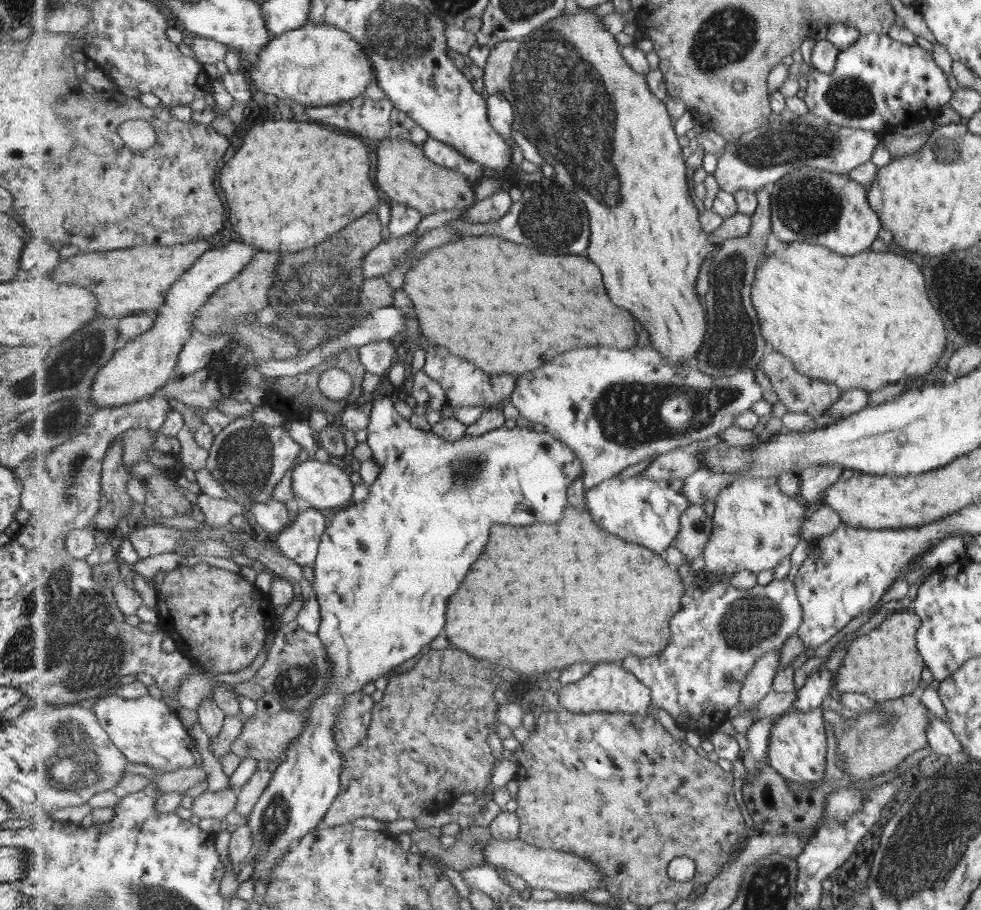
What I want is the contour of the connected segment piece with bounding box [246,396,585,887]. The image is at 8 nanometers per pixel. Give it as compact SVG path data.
M386 396L378 398L373 402L370 413L370 426L367 430L369 432L367 443L372 450L372 459L380 466L380 473L373 484L369 486L367 500L354 502L349 507L343 507L330 513L330 524L327 524L327 530L322 536L317 561L313 569L312 595L319 601L322 618L322 626L320 626L319 633L317 634L322 638L322 641L326 644L327 651L330 653L328 660L332 662L332 668L334 668L334 676L331 678L333 682L326 688L326 694L321 696L317 701L314 701L314 704L307 709L309 713L307 720L305 720L305 723L307 723L305 732L289 746L287 759L273 765L273 779L261 795L259 801L257 801L253 812L248 817L248 824L246 824L249 827L248 831L250 832L250 841L252 843L251 856L255 859L253 874L249 879L253 880L255 884L257 884L257 880L259 882L263 880L263 884L267 887L269 887L269 882L271 882L273 870L281 864L281 860L289 852L290 846L295 845L303 836L309 835L321 825L323 818L329 812L329 808L333 806L335 799L337 799L338 794L341 792L340 777L342 776L345 763L342 756L343 751L337 752L336 748L335 721L339 717L340 708L344 706L346 698L351 694L361 692L361 689L367 682L374 682L377 678L398 672L402 664L405 664L411 658L415 658L427 644L429 645L435 640L436 636L441 636L441 632L443 632L443 628L447 624L447 602L459 590L459 586L465 580L465 576L469 574L471 566L479 560L479 556L483 554L485 546L489 544L489 536L491 536L491 526L493 524L519 524L519 526L523 526L523 524L527 526L529 524L531 526L531 524L537 524L537 522L559 522L563 518L565 508L569 506L569 488L575 480L579 480L579 478L585 476L583 459L573 449L569 448L567 443L563 443L563 441L555 438L547 431L543 433L535 432L535 430L527 430L527 428L519 428L508 424L483 436L466 435L463 438L459 438L459 440L451 442L451 440L445 440L445 438L434 434L433 428L430 432L413 428L409 424L409 419L402 418L401 414L395 410L394 402Z

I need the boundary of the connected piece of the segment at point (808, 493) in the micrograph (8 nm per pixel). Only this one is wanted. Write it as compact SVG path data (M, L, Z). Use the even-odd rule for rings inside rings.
M813 466L799 474L800 495L810 508L822 504L827 488L833 486L841 478L843 468L829 466Z

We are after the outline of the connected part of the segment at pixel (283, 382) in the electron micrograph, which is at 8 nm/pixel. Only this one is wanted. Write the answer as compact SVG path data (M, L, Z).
M335 356L327 359L300 378L283 376L270 379L265 404L282 413L286 421L309 420L311 414L327 408L327 396L321 392L319 381L321 374L335 364L335 361Z

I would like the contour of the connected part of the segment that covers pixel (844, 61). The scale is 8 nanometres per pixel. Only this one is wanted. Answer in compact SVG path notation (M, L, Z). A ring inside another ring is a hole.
M885 33L861 34L855 44L840 51L833 72L826 73L813 68L806 78L808 86L804 99L808 104L809 112L823 117L827 124L869 131L887 130L887 128L892 131L899 124L915 124L925 119L933 120L938 116L939 108L943 104L949 104L952 98L945 74L933 64L931 56L925 50L921 50L916 44L893 42L893 39Z

